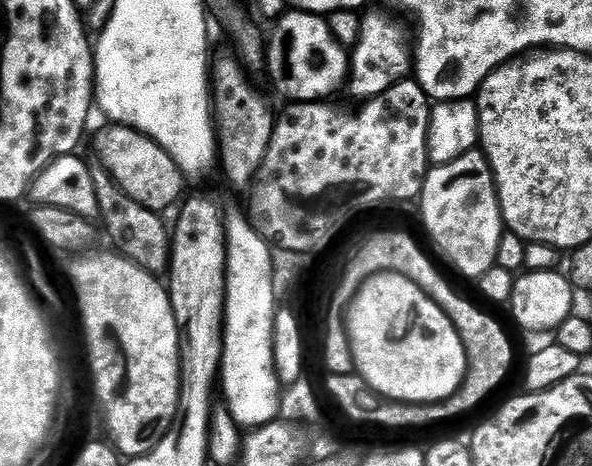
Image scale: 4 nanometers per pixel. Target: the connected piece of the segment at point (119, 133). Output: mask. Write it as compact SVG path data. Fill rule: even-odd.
M111 123L106 127L108 129L101 133L102 160L119 189L154 213L163 215L166 214L166 209L174 210L185 197L183 168L171 158L169 151L165 151L144 133L138 133L128 125Z

